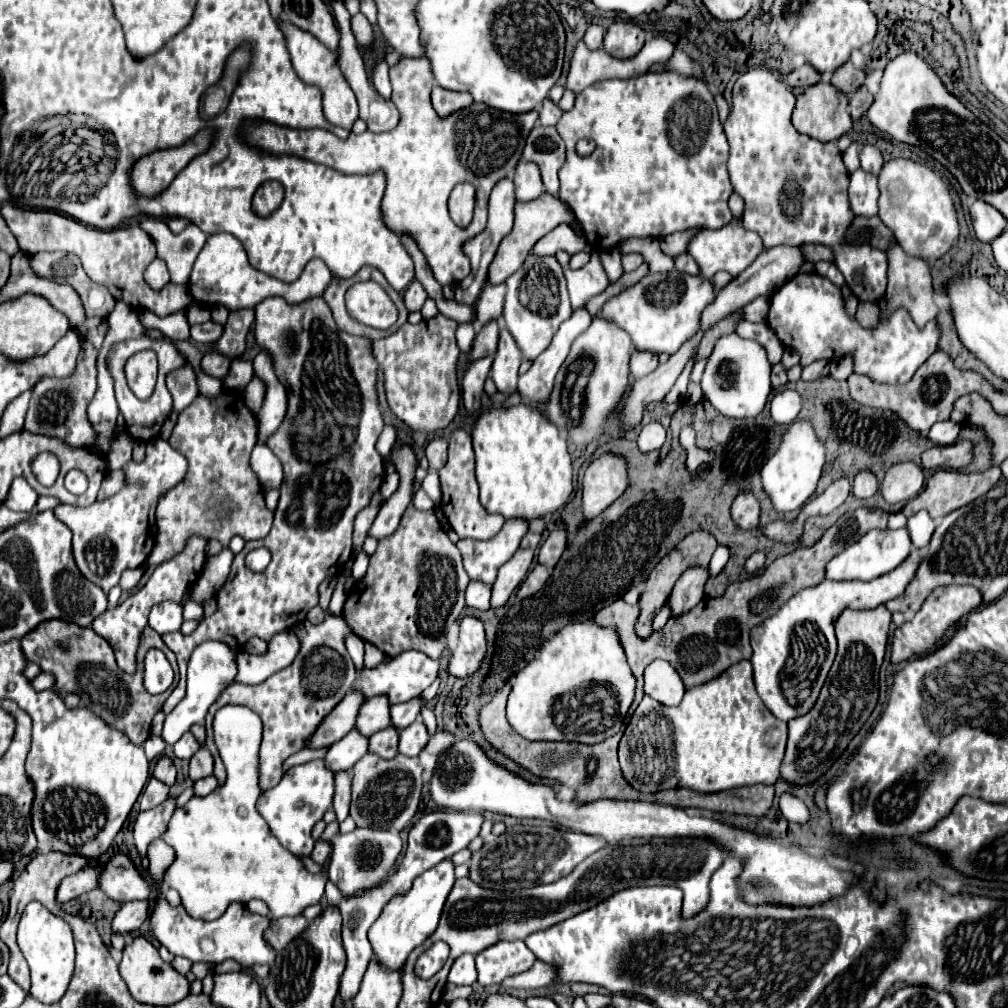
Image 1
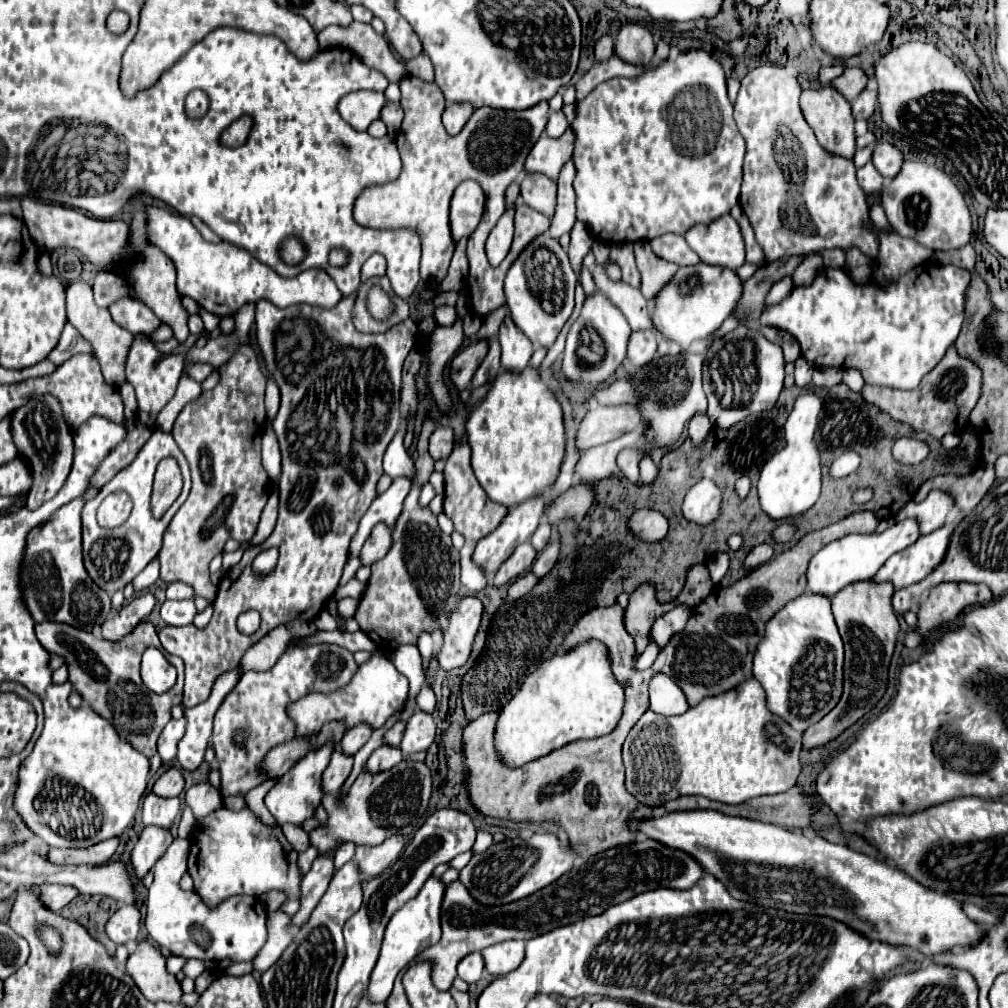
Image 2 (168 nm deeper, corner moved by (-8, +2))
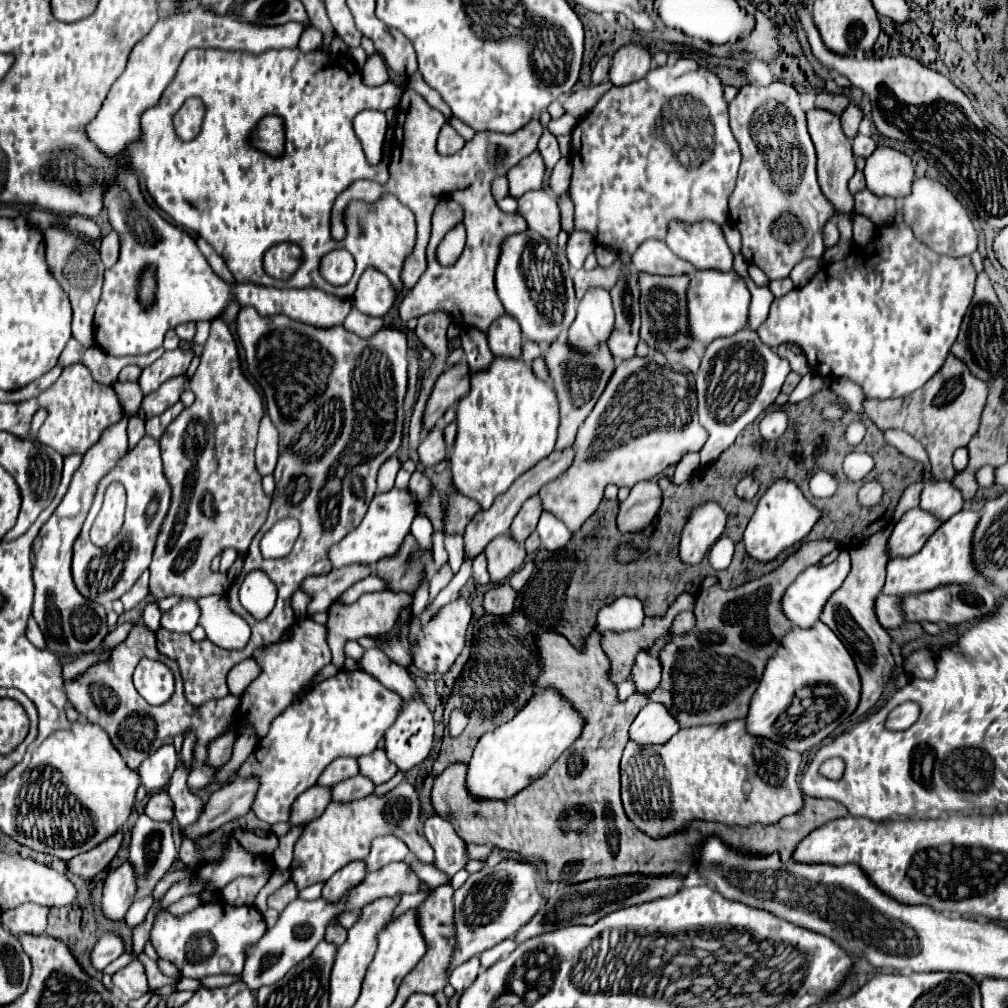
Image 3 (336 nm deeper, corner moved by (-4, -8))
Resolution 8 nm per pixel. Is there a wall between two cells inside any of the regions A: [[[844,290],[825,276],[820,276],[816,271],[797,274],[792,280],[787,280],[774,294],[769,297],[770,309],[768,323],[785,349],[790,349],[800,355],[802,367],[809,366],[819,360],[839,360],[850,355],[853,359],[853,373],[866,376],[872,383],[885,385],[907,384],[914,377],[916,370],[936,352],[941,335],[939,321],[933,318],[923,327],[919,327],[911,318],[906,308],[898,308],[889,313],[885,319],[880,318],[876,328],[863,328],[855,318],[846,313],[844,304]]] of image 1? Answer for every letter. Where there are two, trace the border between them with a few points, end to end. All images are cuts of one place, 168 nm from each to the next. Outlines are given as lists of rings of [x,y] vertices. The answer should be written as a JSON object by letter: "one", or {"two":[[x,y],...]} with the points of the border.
{"A":"one"}

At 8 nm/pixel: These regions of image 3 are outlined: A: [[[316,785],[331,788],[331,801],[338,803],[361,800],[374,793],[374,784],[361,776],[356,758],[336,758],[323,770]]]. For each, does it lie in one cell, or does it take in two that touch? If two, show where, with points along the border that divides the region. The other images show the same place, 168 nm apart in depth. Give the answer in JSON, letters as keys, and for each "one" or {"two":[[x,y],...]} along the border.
{"A":{"two":[[359,773],[339,781],[331,789]]}}

